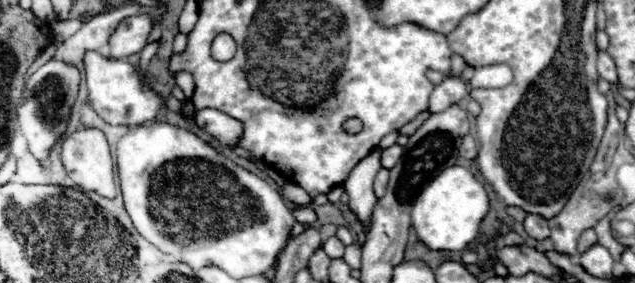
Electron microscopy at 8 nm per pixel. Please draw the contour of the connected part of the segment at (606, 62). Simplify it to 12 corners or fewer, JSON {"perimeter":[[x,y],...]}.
{"perimeter":[[599,52],[599,76],[611,84],[619,82],[617,66],[607,52]]}

